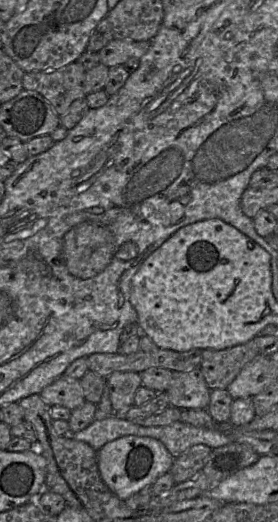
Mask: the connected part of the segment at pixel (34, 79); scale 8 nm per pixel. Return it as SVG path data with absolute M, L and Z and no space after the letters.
M75 61L56 70L26 72L22 85L42 95L60 117L75 100L86 97L85 76L86 70Z

